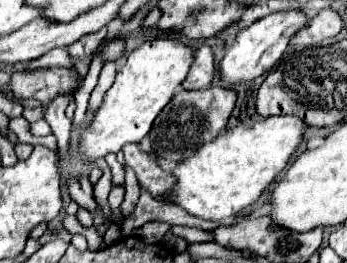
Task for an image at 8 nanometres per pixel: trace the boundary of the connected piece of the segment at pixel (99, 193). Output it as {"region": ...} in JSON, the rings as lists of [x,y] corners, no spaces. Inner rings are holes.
{"region":[[[103,158],[96,160],[96,162],[94,162],[92,165],[98,167],[103,172],[103,175],[100,180],[93,187],[93,194],[96,199],[96,202],[100,205],[102,211],[104,212],[106,220],[108,222],[115,222],[120,226],[122,220],[116,220],[113,218],[112,211],[107,201],[108,194],[112,188],[111,170]]]}

